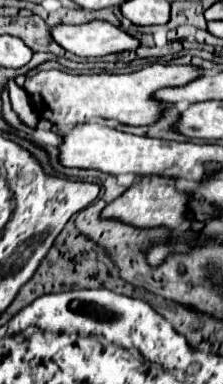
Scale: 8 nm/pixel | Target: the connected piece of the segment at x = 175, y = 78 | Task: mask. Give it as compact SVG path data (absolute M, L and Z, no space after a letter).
M155 63L135 73L91 73L71 75L65 71L41 71L25 81L25 91L33 99L37 113L55 127L65 129L71 123L89 123L93 119L117 119L125 125L151 125L161 119L165 105L153 101L153 93L164 87L176 87L201 77L195 65Z

